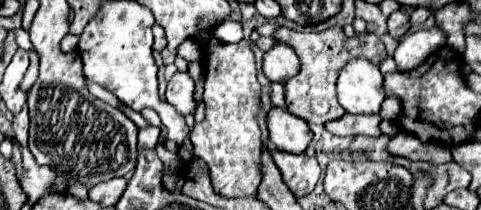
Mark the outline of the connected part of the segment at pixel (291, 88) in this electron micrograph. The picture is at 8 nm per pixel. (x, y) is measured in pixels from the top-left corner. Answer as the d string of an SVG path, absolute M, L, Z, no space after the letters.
M279 26L273 32L273 38L279 42L289 44L291 48L295 48L301 68L299 72L289 78L289 82L285 82L285 102L287 102L287 110L299 118L303 118L305 122L313 122L313 124L325 124L331 120L337 120L345 114L345 110L341 110L341 106L337 104L337 94L335 94L335 82L337 82L337 74L339 70L351 60L351 58L369 58L373 64L379 64L387 52L383 42L375 36L375 34L365 34L359 38L347 38L343 34L341 26L333 26L325 32L315 32L315 34L305 34L305 32L295 32L291 28Z

